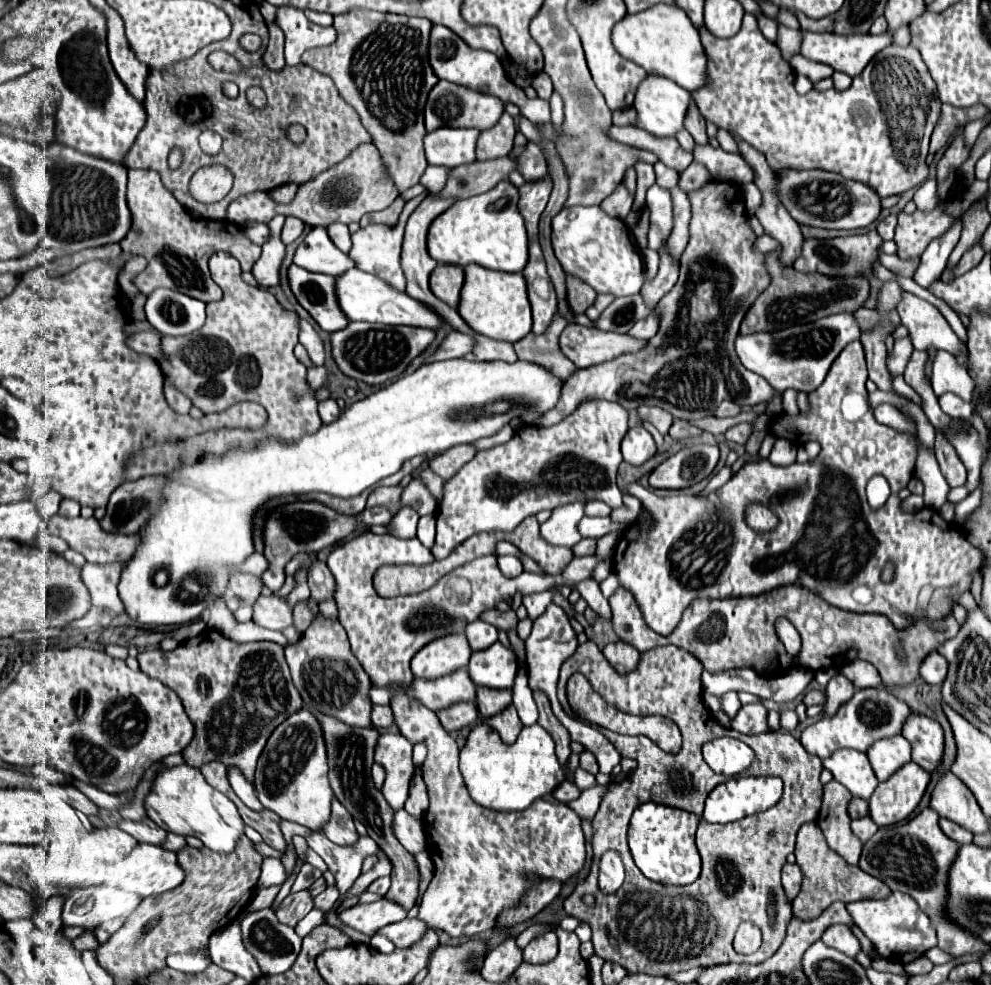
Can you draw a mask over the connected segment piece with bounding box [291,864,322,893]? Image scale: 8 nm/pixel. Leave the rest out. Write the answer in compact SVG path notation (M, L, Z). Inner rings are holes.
M310 864L302 865L292 885L291 892L296 893L308 889L321 876L322 872Z

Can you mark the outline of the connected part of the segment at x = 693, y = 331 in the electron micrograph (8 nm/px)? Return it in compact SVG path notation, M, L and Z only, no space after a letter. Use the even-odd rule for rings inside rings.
M713 180L709 186L687 196L693 212L689 226L691 240L681 254L681 274L675 288L657 306L661 330L641 352L623 354L615 360L573 372L565 382L557 408L539 416L533 422L535 426L545 428L561 422L585 400L605 398L629 410L643 404L659 406L673 414L673 418L699 420L713 416L723 400L733 400L733 386L739 406L755 406L777 394L765 378L745 370L733 350L743 316L769 286L765 254L753 250L757 236L747 218L743 190L735 182ZM715 350L723 350L725 356L711 356Z

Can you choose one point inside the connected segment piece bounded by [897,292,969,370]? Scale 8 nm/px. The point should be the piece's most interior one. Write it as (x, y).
(927, 327)

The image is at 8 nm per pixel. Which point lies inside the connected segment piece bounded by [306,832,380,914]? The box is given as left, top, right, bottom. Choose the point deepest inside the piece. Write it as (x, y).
(344, 861)

